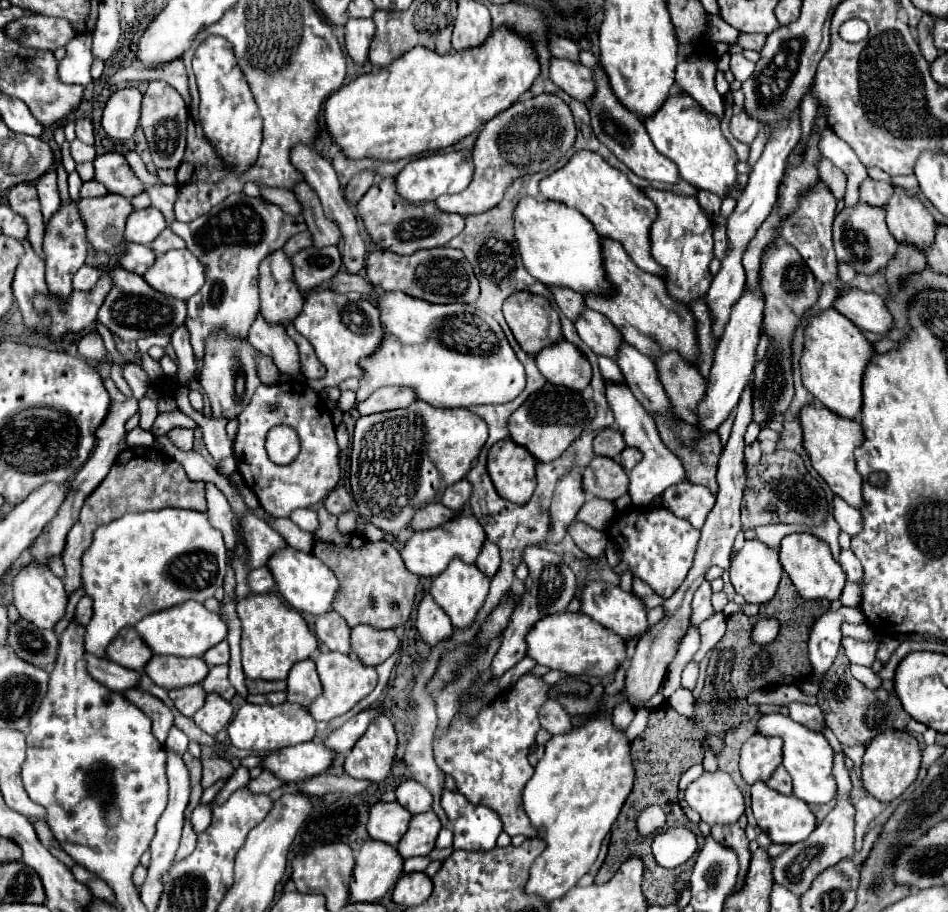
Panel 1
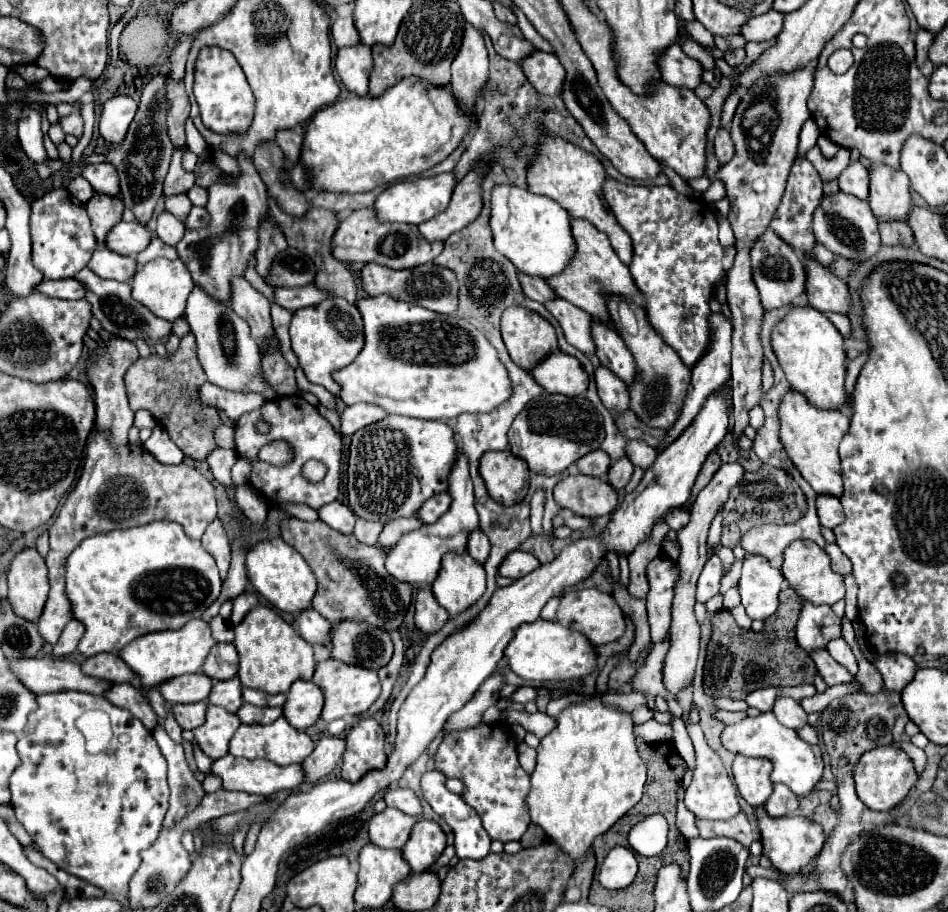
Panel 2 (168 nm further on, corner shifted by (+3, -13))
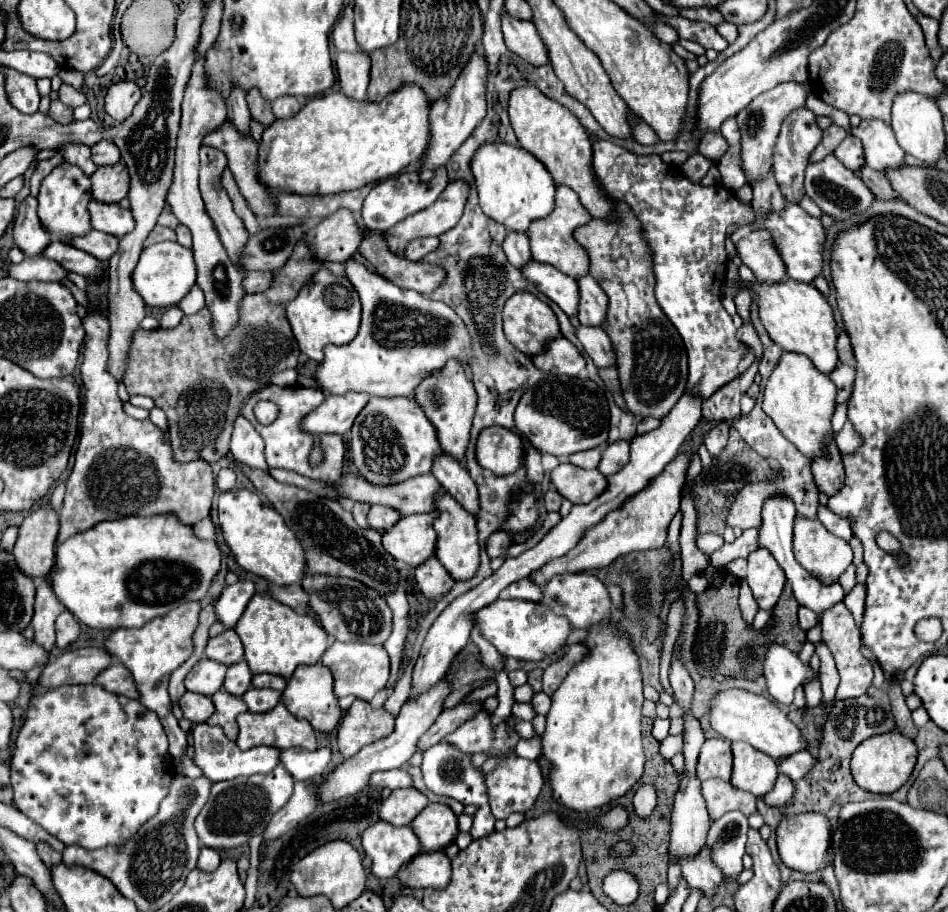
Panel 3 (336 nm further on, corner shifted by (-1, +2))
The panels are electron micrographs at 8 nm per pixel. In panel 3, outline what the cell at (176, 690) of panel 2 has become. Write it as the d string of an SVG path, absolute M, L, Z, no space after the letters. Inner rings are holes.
M202 658L186 676L186 690L188 692L196 692L196 694L204 694L204 696L212 696L214 692L218 692L222 688L224 682L224 674L226 674L226 666L208 658Z

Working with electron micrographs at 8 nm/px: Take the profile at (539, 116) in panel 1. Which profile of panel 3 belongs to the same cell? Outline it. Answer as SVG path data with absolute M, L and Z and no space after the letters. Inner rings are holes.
M466 182L448 184L448 188L438 196L438 200L432 206L408 216L406 220L402 220L400 224L392 226L382 234L390 252L404 258L404 248L408 242L416 238L440 236L454 228L456 222L460 220L466 198L468 198Z

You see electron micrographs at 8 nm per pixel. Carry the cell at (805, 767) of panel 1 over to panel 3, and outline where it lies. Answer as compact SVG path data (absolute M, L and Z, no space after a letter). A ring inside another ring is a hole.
M728 688L718 692L712 698L710 704L710 726L726 740L740 740L740 742L748 742L750 746L766 752L772 760L780 760L786 758L802 748L806 748L806 742L798 730L796 724L792 724L788 720L788 716L778 710L770 700L766 700L764 696L752 694L748 690L740 690L740 688Z

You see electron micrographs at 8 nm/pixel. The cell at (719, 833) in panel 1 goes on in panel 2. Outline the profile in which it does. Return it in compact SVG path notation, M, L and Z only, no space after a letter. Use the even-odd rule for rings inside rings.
M744 813L728 819L728 821L702 821L696 819L696 825L700 829L700 837L728 837L728 839L736 839L740 845L750 847L750 843L754 841L754 829L750 825L750 821L746 819Z

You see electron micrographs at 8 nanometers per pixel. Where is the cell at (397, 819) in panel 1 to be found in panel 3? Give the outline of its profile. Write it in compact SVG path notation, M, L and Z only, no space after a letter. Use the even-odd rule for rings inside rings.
M400 788L394 790L388 800L380 806L380 818L394 824L394 826L406 826L410 824L428 804L428 798L412 788Z

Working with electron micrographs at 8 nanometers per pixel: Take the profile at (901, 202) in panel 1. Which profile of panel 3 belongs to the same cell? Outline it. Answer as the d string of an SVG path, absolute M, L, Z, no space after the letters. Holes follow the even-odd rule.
M862 120L860 126L852 128L852 136L864 144L866 164L878 172L898 168L904 162L904 150L898 146L890 124L882 120Z

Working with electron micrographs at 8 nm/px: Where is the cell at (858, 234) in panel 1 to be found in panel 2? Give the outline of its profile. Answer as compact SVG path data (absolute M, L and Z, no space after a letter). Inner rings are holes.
M836 193L832 197L824 195L820 207L814 213L814 235L836 257L842 257L842 259L848 259L854 263L868 261L880 251L878 221L872 215L868 201L862 201L862 199L858 199L854 195L846 195L846 193Z

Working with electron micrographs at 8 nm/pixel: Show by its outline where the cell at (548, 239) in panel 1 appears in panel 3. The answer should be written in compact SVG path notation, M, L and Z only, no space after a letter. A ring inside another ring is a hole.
M506 142L482 144L470 162L472 176L476 180L478 202L484 214L506 226L506 230L526 232L530 222L544 218L554 208L554 180L544 164L530 156L528 150Z

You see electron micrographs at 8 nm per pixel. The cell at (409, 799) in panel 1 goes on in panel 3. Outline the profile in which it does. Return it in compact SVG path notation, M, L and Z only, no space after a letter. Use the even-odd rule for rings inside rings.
M404 768L388 770L388 772L374 772L372 780L370 780L370 786L390 788L390 790L408 788L408 786L412 786L412 778L410 778L410 774Z

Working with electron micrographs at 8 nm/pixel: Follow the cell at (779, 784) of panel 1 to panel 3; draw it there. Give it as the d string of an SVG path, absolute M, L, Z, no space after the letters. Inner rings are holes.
M778 774L778 780L776 780L772 792L764 794L764 802L766 802L768 806L780 808L780 806L786 804L786 800L792 798L792 794L794 794L794 782L792 782L788 776Z

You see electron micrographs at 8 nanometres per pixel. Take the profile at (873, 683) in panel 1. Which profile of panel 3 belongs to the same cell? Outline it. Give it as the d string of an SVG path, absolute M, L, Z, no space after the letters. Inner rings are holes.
M800 606L800 608L798 608L798 620L800 620L802 630L808 632L808 630L816 624L816 612L812 612L812 610L806 608L806 606Z

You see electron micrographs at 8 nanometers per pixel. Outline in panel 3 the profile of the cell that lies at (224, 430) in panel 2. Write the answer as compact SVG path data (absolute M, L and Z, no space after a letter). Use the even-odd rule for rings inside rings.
M244 416L236 418L230 452L238 462L244 462L252 468L268 470L266 460L264 460L264 440Z

